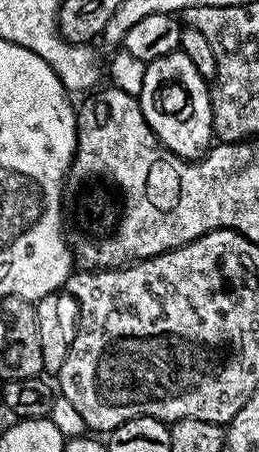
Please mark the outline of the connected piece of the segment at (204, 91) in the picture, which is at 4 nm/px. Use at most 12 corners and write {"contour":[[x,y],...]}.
{"contour":[[181,51],[146,66],[138,104],[177,157],[215,140],[212,89]]}

